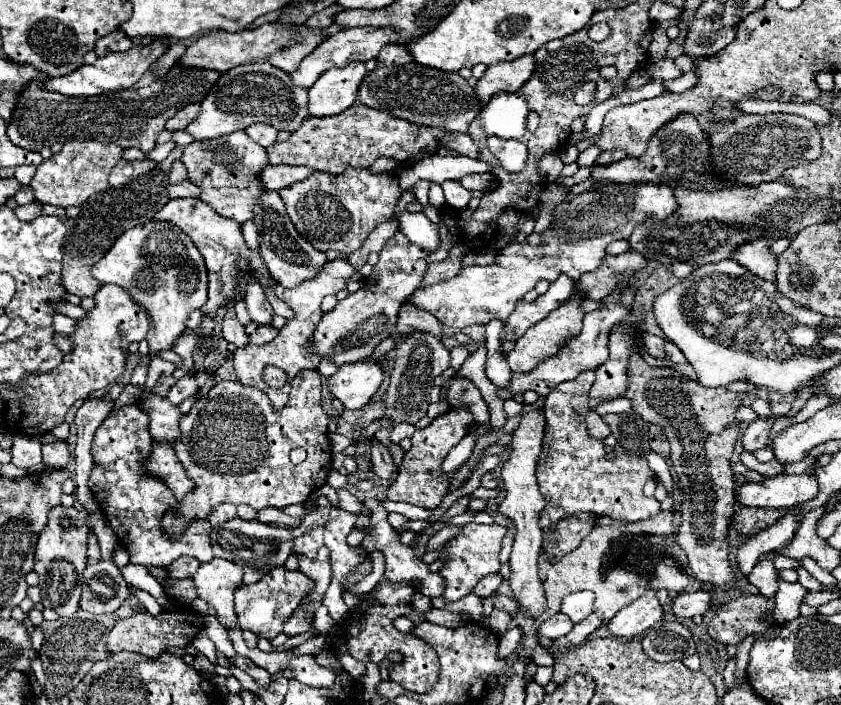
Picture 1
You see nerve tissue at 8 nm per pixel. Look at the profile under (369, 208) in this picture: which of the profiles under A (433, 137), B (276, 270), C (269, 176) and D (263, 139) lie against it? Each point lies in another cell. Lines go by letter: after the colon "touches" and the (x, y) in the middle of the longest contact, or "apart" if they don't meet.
A: touches (343, 169)
B: touches (295, 226)
C: touches (297, 181)
D: apart

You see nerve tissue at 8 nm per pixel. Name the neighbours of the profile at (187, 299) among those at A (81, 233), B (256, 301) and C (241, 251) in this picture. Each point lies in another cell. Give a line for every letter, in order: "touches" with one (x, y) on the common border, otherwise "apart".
A: touches (110, 248)
B: apart
C: touches (197, 250)

